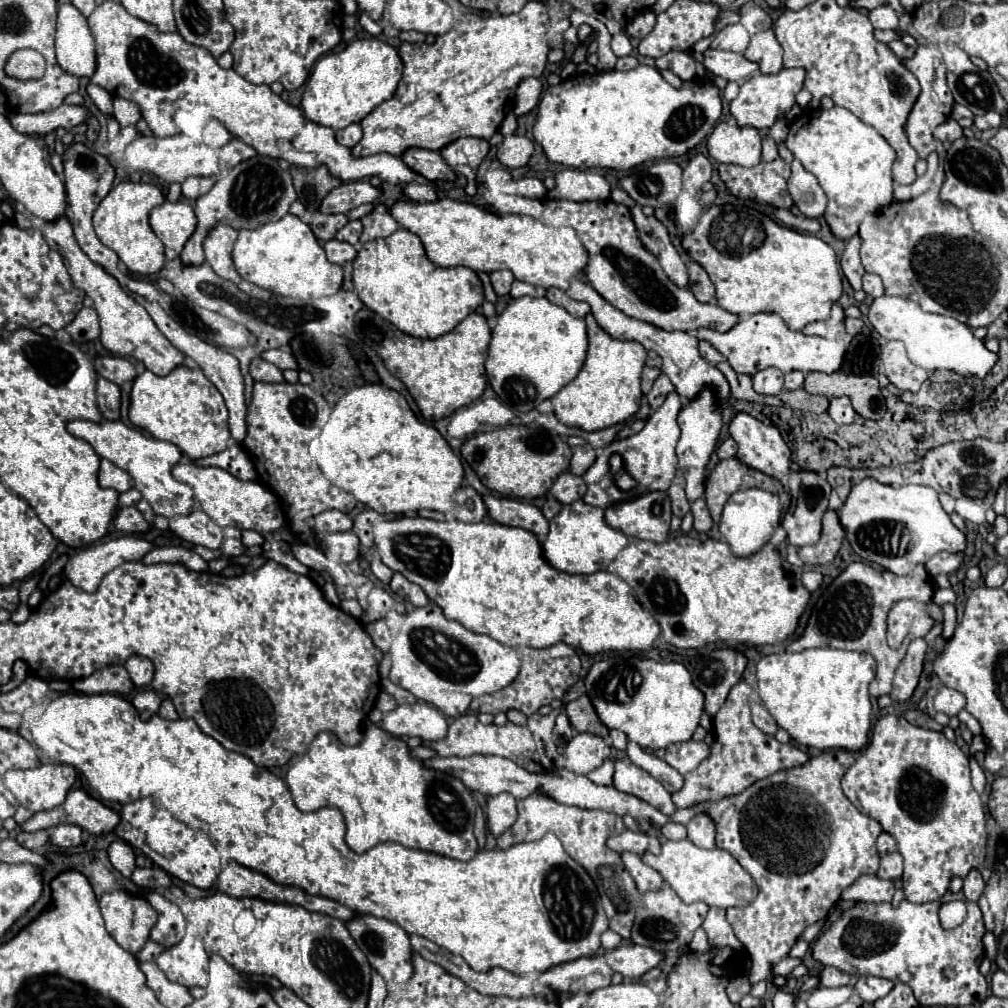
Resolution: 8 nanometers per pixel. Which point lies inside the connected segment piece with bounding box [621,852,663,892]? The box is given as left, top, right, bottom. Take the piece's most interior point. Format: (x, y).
(646, 878)

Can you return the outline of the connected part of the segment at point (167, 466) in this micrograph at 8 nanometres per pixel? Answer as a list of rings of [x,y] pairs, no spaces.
[[[73,420],[73,422],[67,422],[67,430],[75,438],[89,442],[101,458],[107,458],[115,466],[127,470],[131,474],[131,478],[135,480],[135,488],[151,504],[151,508],[155,510],[157,516],[173,518],[173,516],[191,514],[193,502],[195,502],[193,500],[193,488],[183,484],[183,482],[177,482],[171,474],[173,466],[177,466],[183,458],[181,450],[175,444],[143,436],[141,432],[125,426],[119,420],[117,422],[103,420],[101,424],[93,424],[93,422],[87,422],[87,420]]]

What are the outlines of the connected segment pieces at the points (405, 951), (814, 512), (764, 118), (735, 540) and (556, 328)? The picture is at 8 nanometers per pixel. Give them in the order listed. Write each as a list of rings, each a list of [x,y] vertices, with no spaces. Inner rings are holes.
[[[355,914],[351,920],[345,922],[345,926],[351,932],[355,944],[365,952],[369,964],[385,978],[387,984],[403,984],[411,978],[411,944],[409,934],[403,928],[399,928],[395,922],[369,914]]]
[[[809,470],[791,472],[789,474],[789,494],[791,494],[791,506],[783,518],[783,528],[787,532],[787,540],[793,546],[815,544],[819,540],[819,532],[821,532],[821,516],[827,510],[827,500],[831,494],[829,482]]]
[[[783,68],[777,74],[755,74],[741,84],[739,96],[731,102],[731,114],[739,126],[753,126],[753,128],[771,128],[775,120],[783,118],[793,106],[795,96],[803,88],[805,70],[803,68]]]
[[[747,488],[737,490],[735,494],[729,496],[719,522],[719,532],[727,538],[735,556],[749,556],[751,552],[757,552],[773,536],[773,532],[779,526],[779,520],[781,520],[779,496],[761,488]]]
[[[523,296],[511,300],[497,318],[485,362],[487,380],[501,402],[515,412],[529,412],[577,376],[585,362],[585,352],[587,330],[583,318],[571,316],[547,298]]]

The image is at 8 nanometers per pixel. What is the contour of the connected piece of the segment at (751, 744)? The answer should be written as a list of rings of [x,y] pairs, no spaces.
[[[745,680],[735,684],[735,688],[731,688],[727,702],[713,718],[715,742],[711,746],[711,756],[703,760],[699,768],[689,772],[685,776],[683,788],[673,794],[673,802],[677,808],[691,808],[701,802],[717,802],[725,796],[739,794],[757,780],[763,780],[779,770],[801,766],[811,758],[797,746],[781,744],[775,740],[775,736],[767,736],[759,728],[755,728],[749,710],[749,696],[751,696],[751,686]]]

